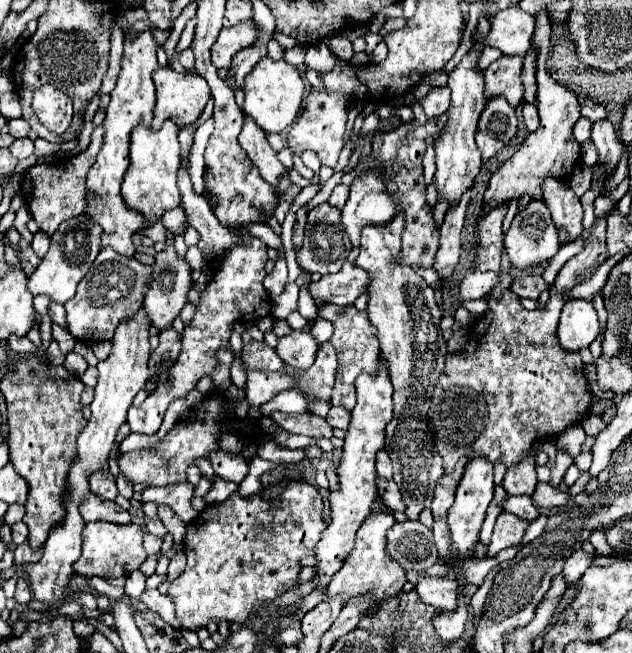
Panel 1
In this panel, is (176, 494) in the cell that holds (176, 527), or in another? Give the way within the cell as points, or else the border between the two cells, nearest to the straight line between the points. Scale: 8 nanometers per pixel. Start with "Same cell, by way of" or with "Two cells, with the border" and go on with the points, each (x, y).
Two cells, with the border (157, 507), (170, 507), (184, 522), (188, 523)

